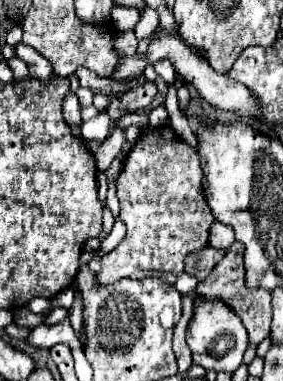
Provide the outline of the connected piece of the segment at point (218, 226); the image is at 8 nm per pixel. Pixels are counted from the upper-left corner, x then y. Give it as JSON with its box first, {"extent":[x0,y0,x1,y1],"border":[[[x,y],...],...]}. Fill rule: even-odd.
{"extent":[208,222,234,248],"border":[[[214,222],[212,228],[210,228],[210,238],[208,238],[208,244],[210,246],[216,246],[216,248],[228,248],[232,246],[234,242],[234,230],[230,230],[230,226],[222,224],[222,222]]]}

